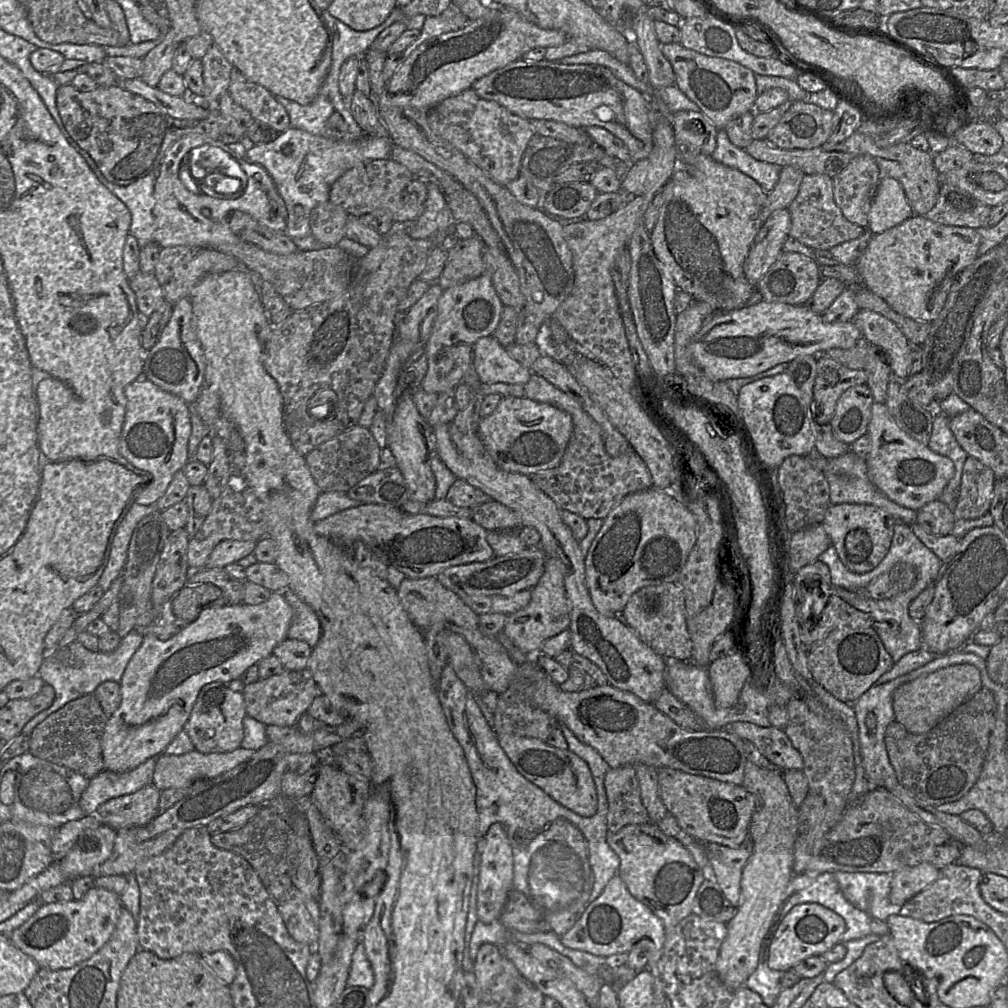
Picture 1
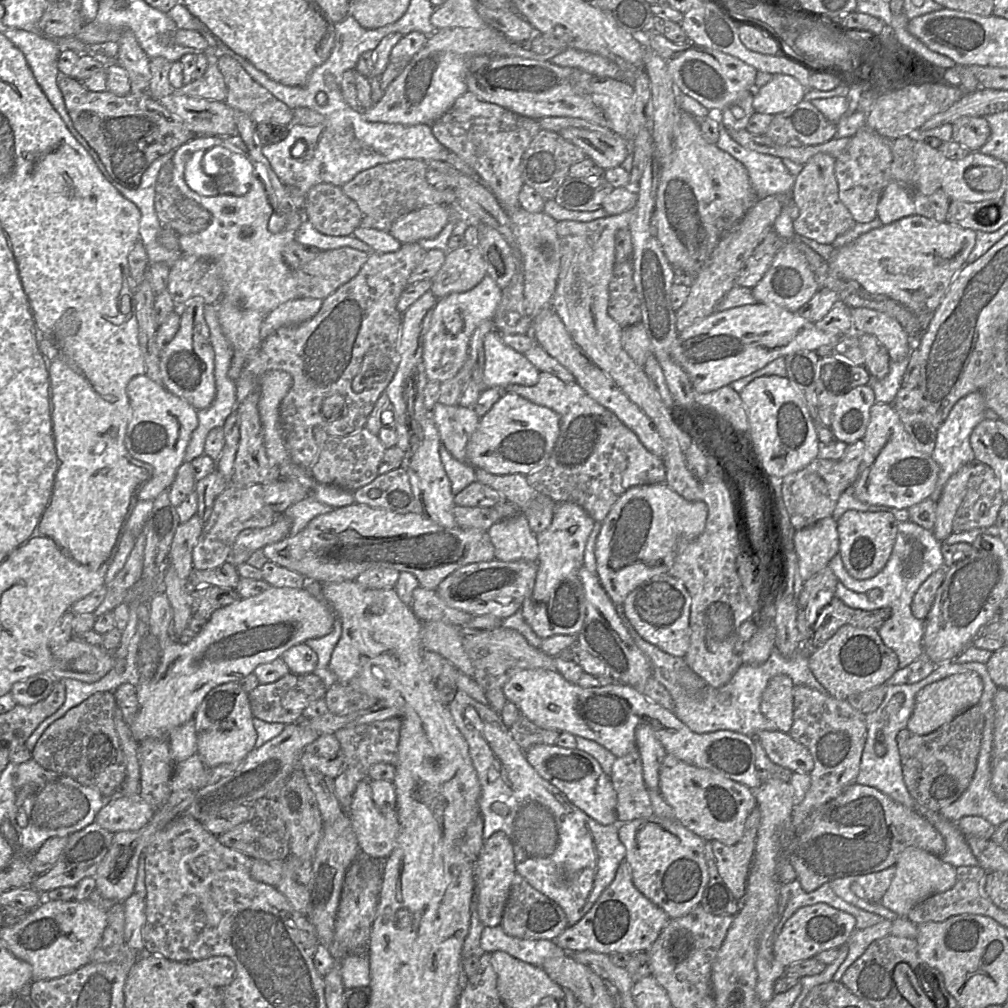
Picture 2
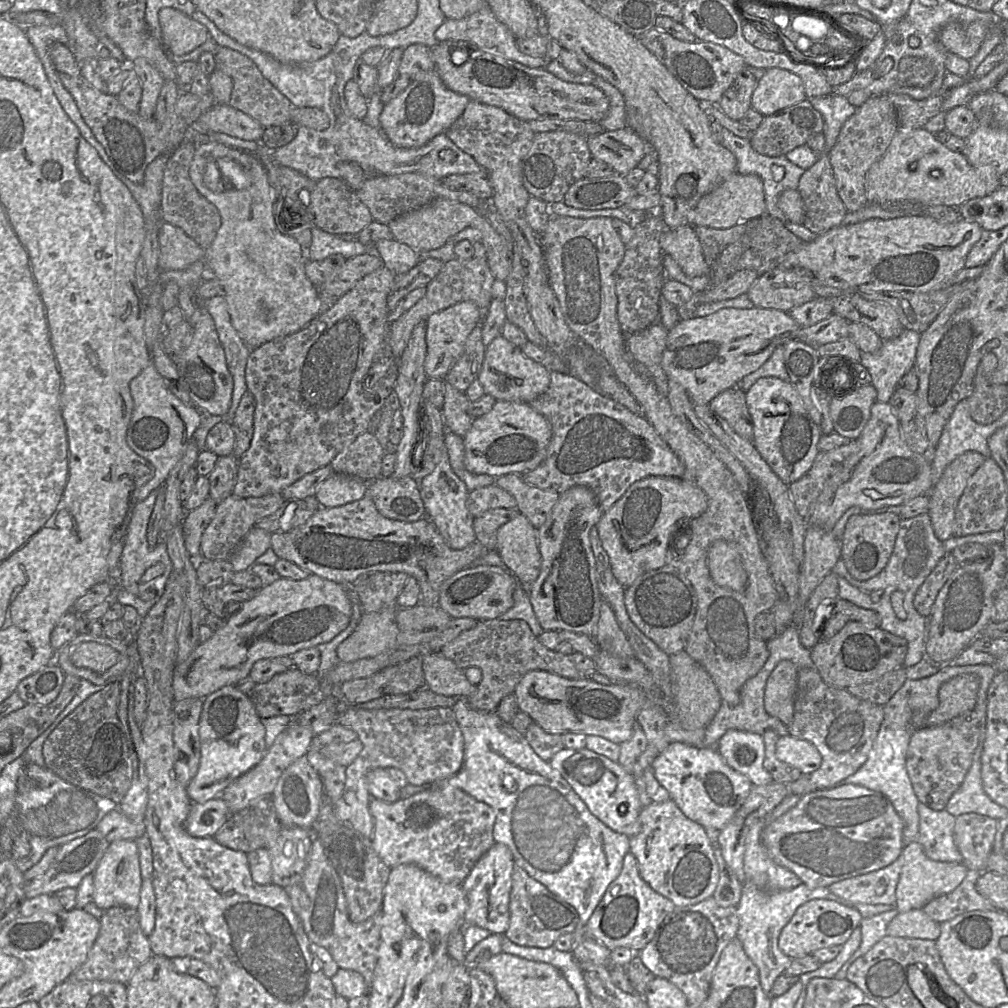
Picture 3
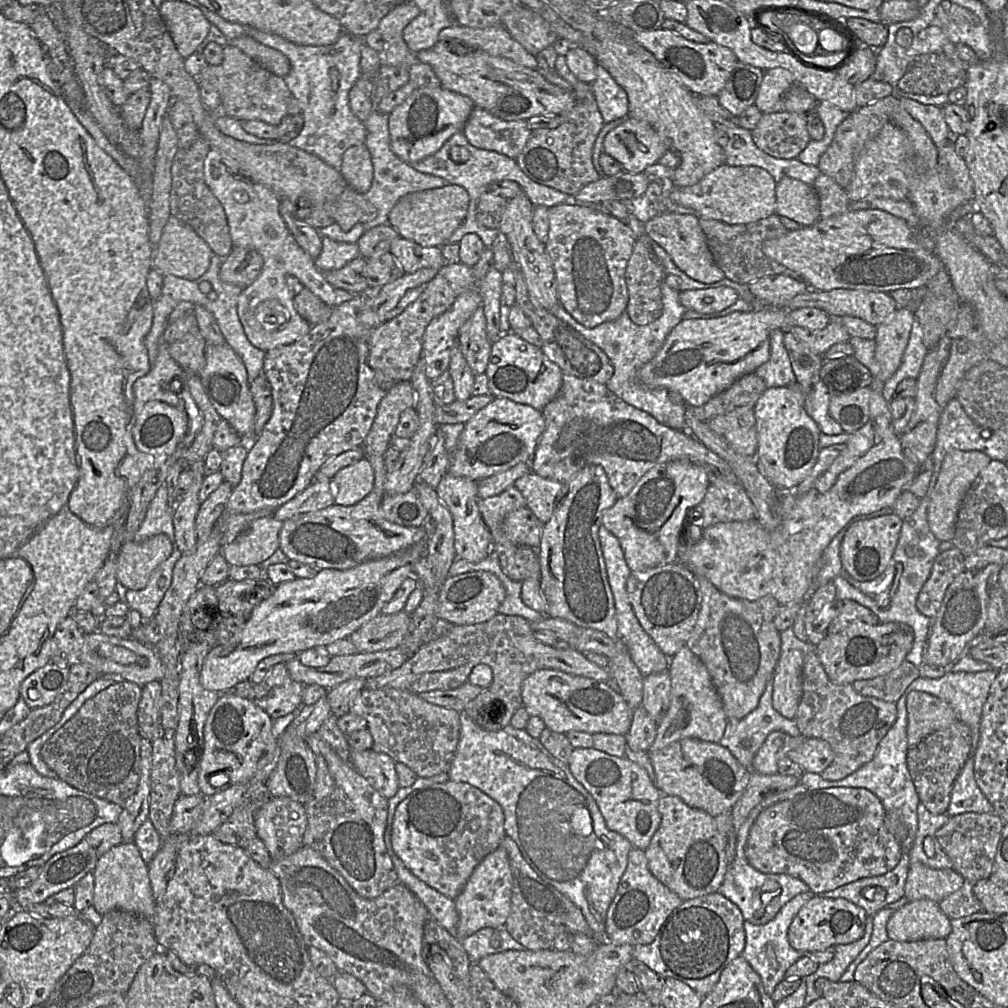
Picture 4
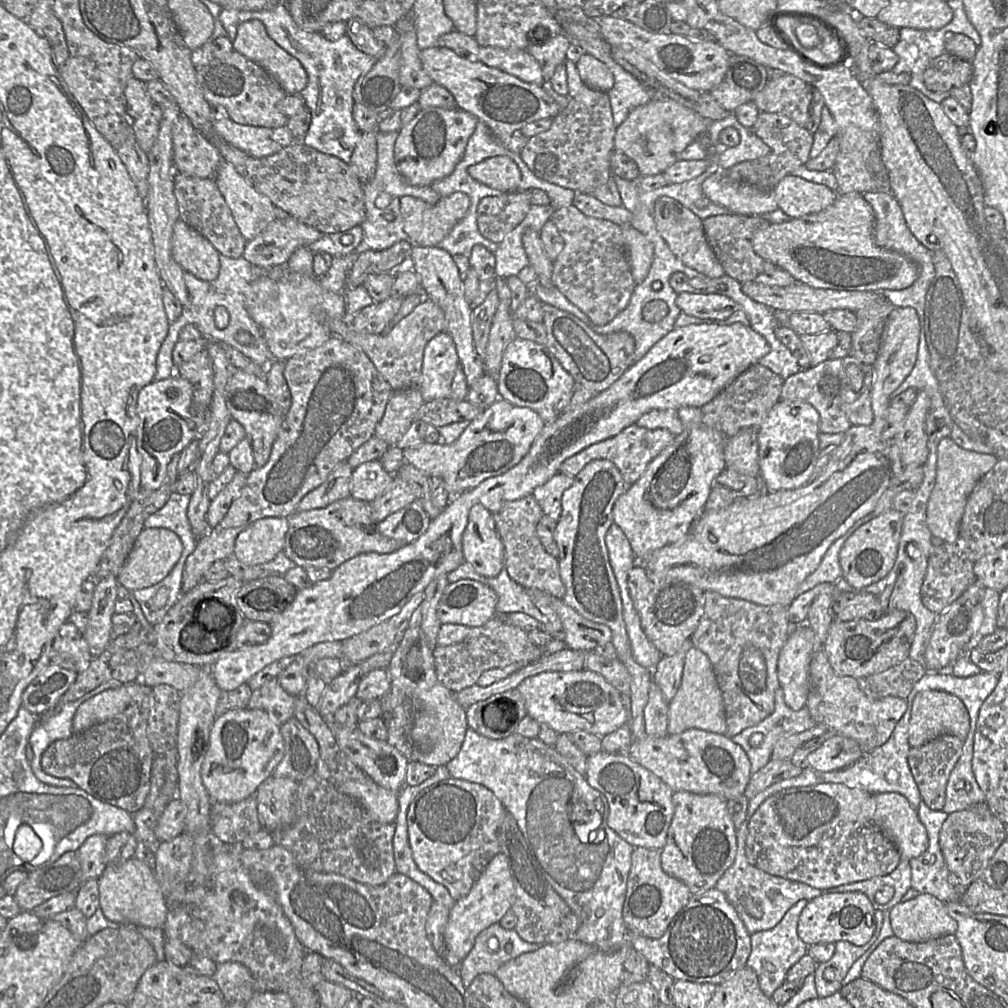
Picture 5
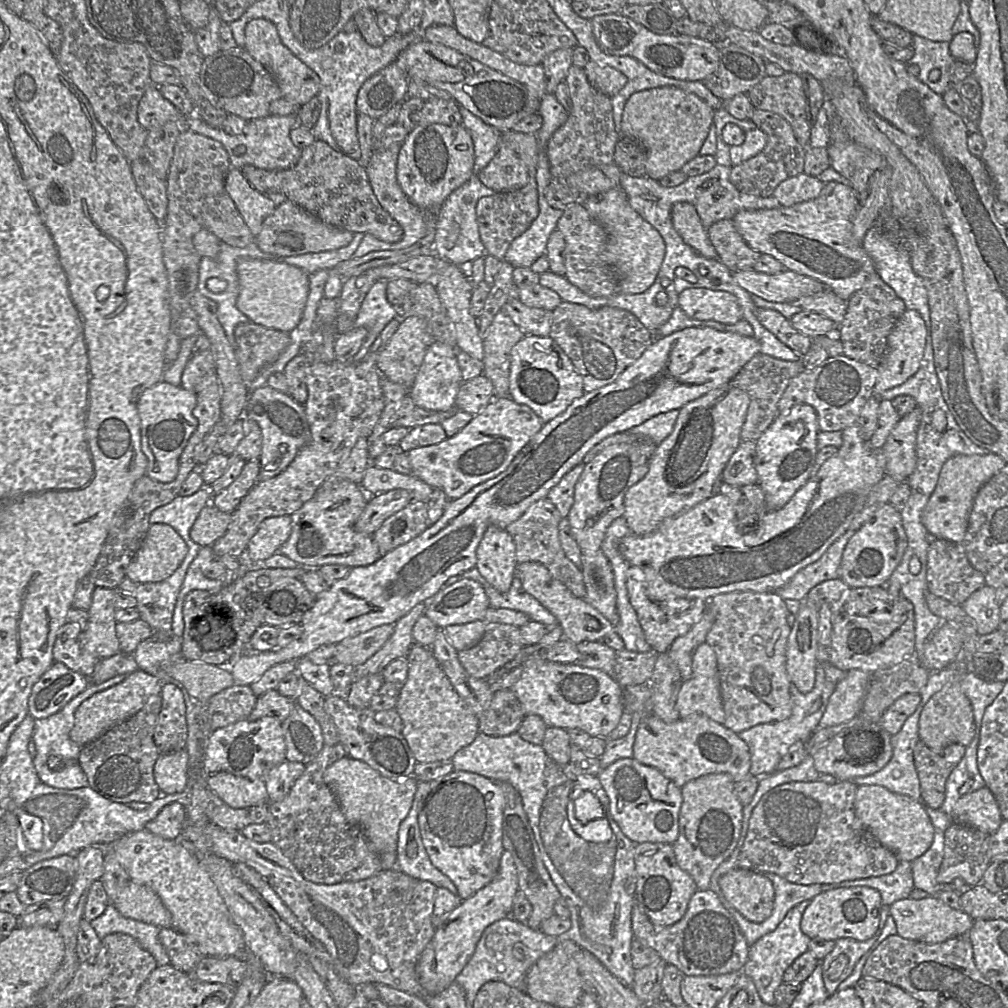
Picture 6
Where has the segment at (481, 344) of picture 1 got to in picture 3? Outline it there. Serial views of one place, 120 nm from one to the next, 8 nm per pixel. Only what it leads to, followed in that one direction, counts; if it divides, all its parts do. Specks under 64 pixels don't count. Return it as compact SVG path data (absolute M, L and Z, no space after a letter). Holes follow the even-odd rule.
M500 335L486 348L478 380L482 384L485 394L492 395L496 400L520 401L529 404L548 389L551 371L527 357L521 347L514 345Z

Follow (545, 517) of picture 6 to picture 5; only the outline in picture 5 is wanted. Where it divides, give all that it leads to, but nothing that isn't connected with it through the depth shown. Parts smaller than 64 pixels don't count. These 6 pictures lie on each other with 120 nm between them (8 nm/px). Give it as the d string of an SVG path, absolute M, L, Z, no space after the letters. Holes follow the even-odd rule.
M532 495L505 503L493 514L493 522L504 545L504 569L509 577L526 590L537 590L557 598L565 595L565 586L560 578L557 557L549 554L537 535L537 524L544 516Z

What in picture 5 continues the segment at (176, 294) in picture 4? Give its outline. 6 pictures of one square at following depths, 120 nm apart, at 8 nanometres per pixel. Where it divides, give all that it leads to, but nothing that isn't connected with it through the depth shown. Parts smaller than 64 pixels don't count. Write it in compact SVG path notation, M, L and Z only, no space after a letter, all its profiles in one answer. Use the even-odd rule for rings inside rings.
M222 254L219 256L220 271L215 280L205 281L198 279L191 273L184 273L185 284L190 296L190 303L183 306L181 316L174 322L170 323L168 334L163 341L156 359L156 373L154 379L156 381L171 377L175 373L175 365L172 359L172 351L179 340L180 330L187 324L193 324L207 341L220 342L227 344L238 350L245 357L251 359L255 364L261 367L268 367L273 362L265 339L262 335L262 329L249 316L245 308L245 301L250 296L251 284L261 276L268 276L273 280L278 280L288 273L287 265L275 266L270 269L263 269L251 264L242 256L239 258L229 258ZM218 306L226 308L229 314L229 323L224 329L216 327L214 320L214 310ZM240 330L249 332L254 341L251 345L242 345L236 340L236 334Z

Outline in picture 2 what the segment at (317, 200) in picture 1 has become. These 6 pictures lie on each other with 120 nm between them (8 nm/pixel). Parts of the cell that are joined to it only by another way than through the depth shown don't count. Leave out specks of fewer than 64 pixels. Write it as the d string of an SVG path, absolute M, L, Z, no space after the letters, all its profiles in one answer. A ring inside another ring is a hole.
M293 123L290 125L289 133L284 140L276 144L263 146L262 153L285 186L294 187L306 196L308 191L317 185L317 183L308 186L301 184L310 169L311 163L310 161L306 162L306 159L303 159L302 156L294 158L291 154L295 143L299 139L305 138L302 137L302 130L302 124Z

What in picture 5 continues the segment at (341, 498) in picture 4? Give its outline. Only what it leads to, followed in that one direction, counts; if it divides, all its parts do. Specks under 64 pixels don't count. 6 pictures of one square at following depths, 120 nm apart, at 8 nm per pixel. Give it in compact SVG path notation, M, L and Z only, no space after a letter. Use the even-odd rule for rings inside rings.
M380 461L363 463L352 472L350 496L371 503L388 489L393 475L384 470Z

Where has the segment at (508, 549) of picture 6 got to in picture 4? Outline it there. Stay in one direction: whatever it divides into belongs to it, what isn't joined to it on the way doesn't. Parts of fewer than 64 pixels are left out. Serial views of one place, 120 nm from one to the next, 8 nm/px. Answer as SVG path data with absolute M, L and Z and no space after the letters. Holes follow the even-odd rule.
M447 472L435 491L440 501L448 508L453 519L456 559L469 562L484 560L492 552L493 539L478 508L478 483L465 477L453 476Z

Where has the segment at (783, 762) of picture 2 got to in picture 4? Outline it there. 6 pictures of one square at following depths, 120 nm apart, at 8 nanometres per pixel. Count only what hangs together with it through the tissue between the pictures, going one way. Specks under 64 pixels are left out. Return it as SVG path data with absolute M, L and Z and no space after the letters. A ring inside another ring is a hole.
M809 738L797 748L788 751L786 756L804 772L820 774L831 764L834 753L826 741Z

